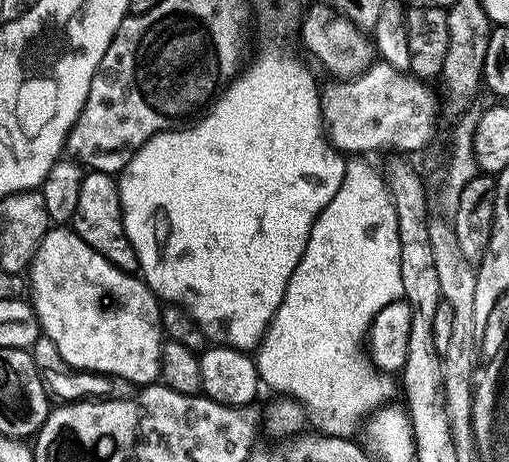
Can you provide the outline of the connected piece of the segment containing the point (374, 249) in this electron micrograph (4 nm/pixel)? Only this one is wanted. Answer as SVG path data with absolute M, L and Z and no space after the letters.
M353 158L346 163L343 182L311 226L305 253L287 282L283 302L255 349L260 383L281 392L277 394L288 394L306 409L309 407L318 419L318 429L326 436L348 437L357 419L360 421L388 401L385 399L389 396L390 377L373 367L363 341L375 314L403 297L395 206L384 175L365 160L368 159Z

